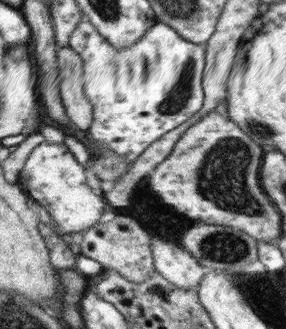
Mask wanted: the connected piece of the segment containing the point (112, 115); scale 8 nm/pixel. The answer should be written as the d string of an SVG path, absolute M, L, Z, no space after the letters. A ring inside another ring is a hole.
M85 16L70 35L67 46L81 58L83 95L93 113L86 133L123 157L123 161L134 162L151 142L203 107L202 75L206 65L203 44L179 37L169 25L156 21L134 45L125 49L111 47Z

